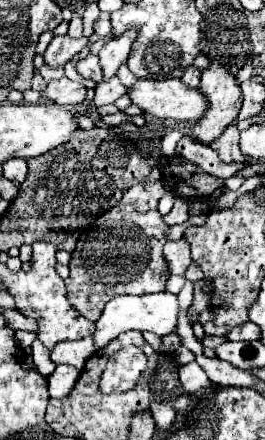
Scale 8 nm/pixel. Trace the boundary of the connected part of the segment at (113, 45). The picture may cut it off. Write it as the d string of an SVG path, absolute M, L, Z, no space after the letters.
M129 28L121 36L109 38L107 44L99 50L99 58L101 58L105 80L115 76L119 64L123 64L127 60L131 44L135 42L135 38L137 38L137 28Z

